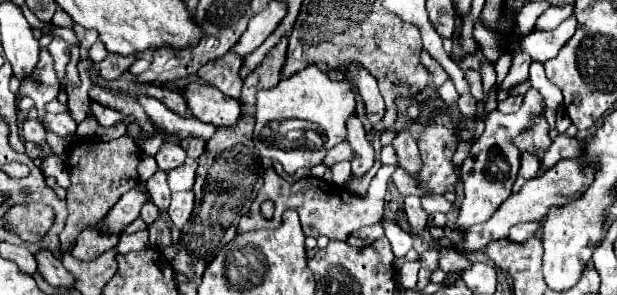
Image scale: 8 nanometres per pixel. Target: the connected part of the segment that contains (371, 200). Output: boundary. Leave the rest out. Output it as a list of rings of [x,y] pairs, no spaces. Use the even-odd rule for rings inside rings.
[[[384,164],[378,170],[378,174],[372,178],[368,194],[364,198],[360,198],[360,196],[354,196],[348,188],[342,188],[338,184],[328,184],[328,182],[324,182],[320,178],[302,178],[302,180],[296,180],[296,182],[290,184],[274,168],[266,168],[264,174],[262,174],[264,184],[258,190],[256,200],[252,202],[250,212],[240,218],[238,232],[250,232],[250,230],[256,230],[256,228],[278,228],[282,224],[282,214],[286,210],[296,210],[298,216],[300,216],[300,222],[304,226],[304,234],[306,236],[314,236],[316,238],[316,236],[324,234],[324,236],[328,236],[332,240],[348,240],[348,236],[352,232],[384,220],[386,182],[394,174],[394,170],[396,170],[396,166]],[[262,200],[272,200],[276,204],[276,212],[274,212],[272,220],[264,220],[260,216],[260,202]]]

